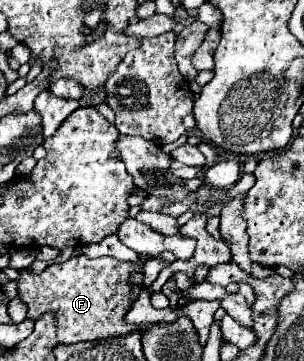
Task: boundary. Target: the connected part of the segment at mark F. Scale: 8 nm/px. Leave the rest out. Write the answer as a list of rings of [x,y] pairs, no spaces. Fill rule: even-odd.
[[[86,254],[72,256],[66,262],[50,264],[40,274],[30,268],[18,270],[18,298],[28,306],[28,318],[38,320],[42,314],[54,314],[58,342],[74,344],[84,340],[98,340],[106,336],[128,334],[132,330],[144,330],[146,326],[128,326],[122,322],[126,308],[138,298],[140,286],[126,284],[130,270],[142,270],[140,264],[120,262],[112,256],[88,258]]]

